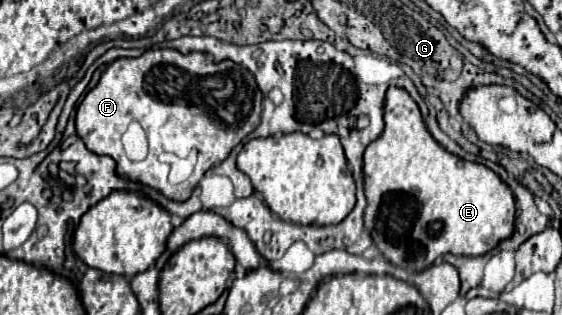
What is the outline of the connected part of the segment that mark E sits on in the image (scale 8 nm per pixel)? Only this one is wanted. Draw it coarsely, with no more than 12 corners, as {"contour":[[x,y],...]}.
{"contour":[[390,86],[364,228],[406,270],[482,256],[514,194]]}

